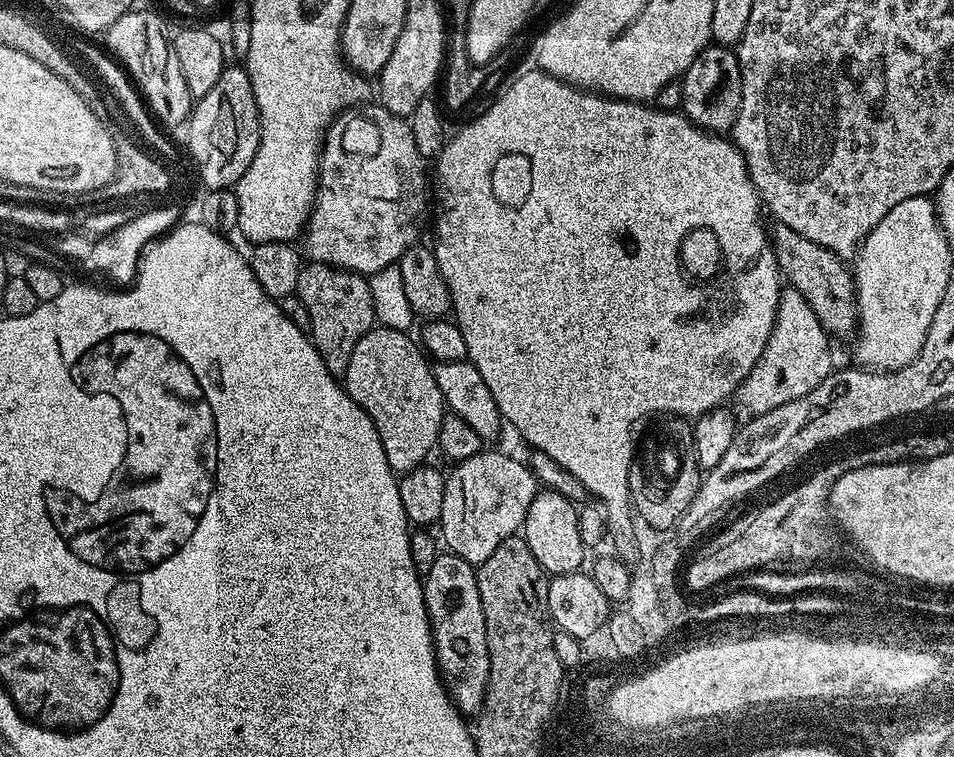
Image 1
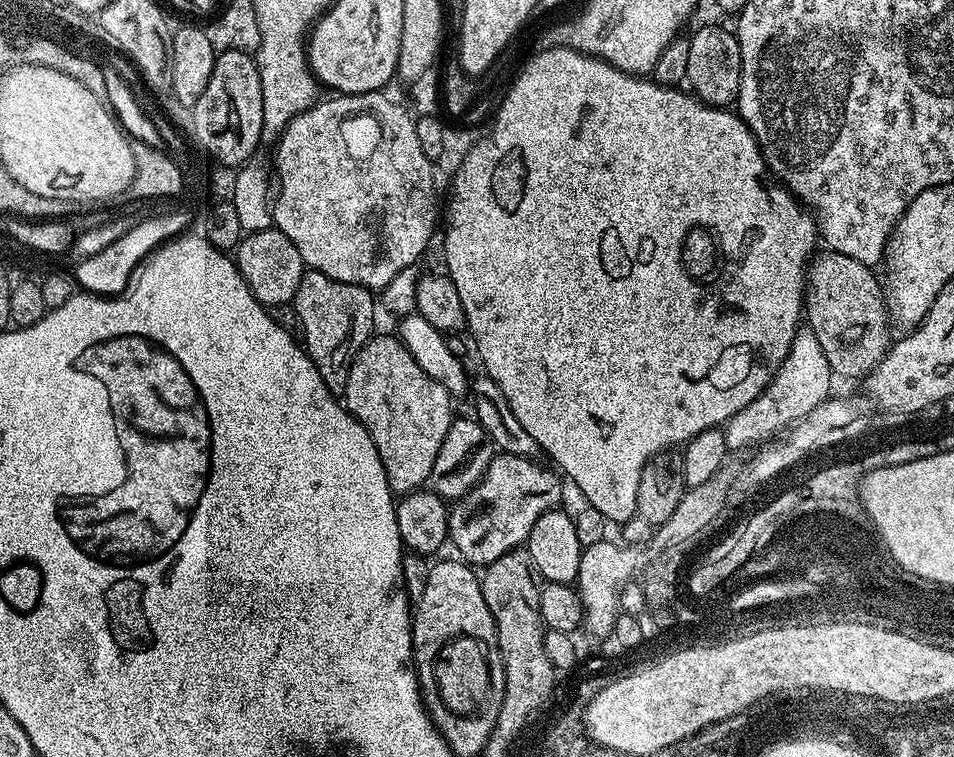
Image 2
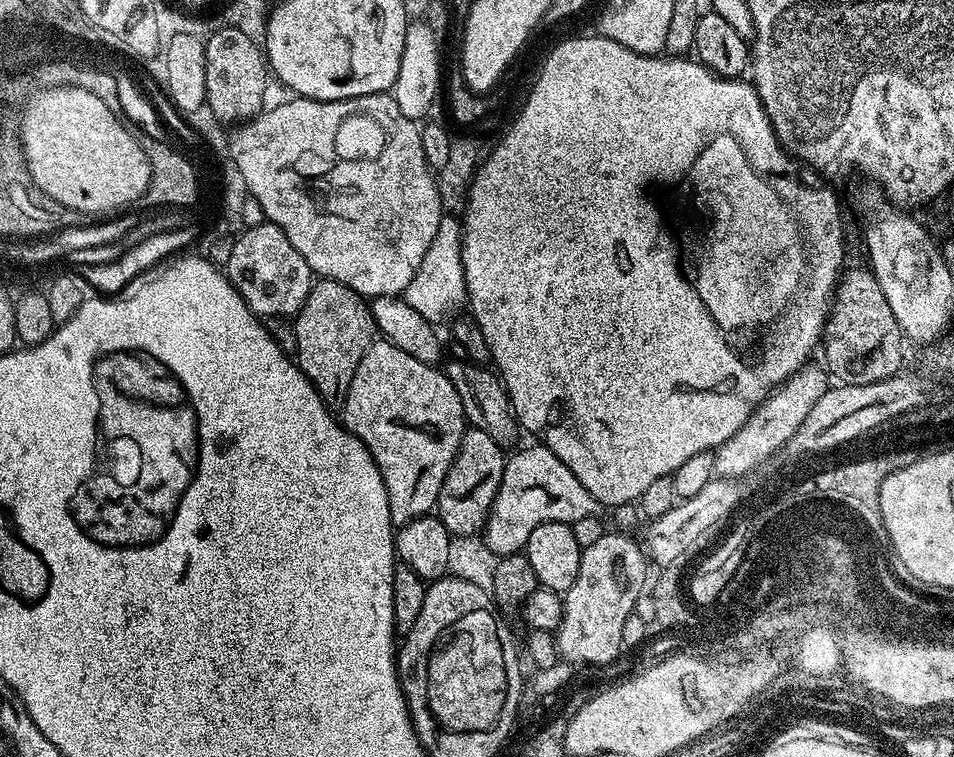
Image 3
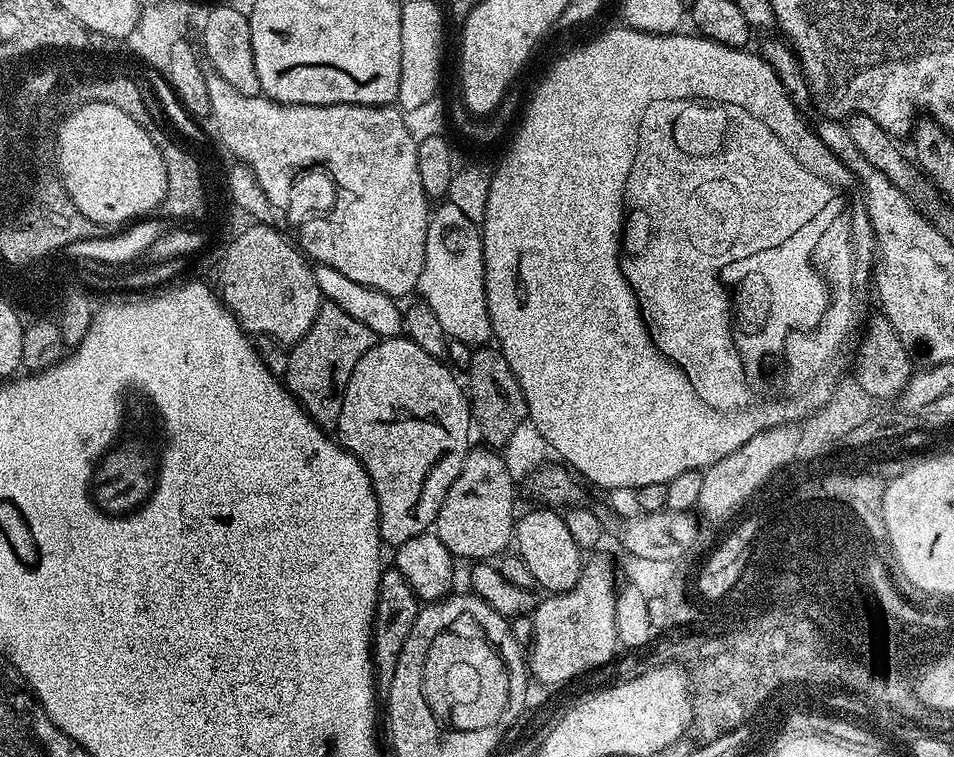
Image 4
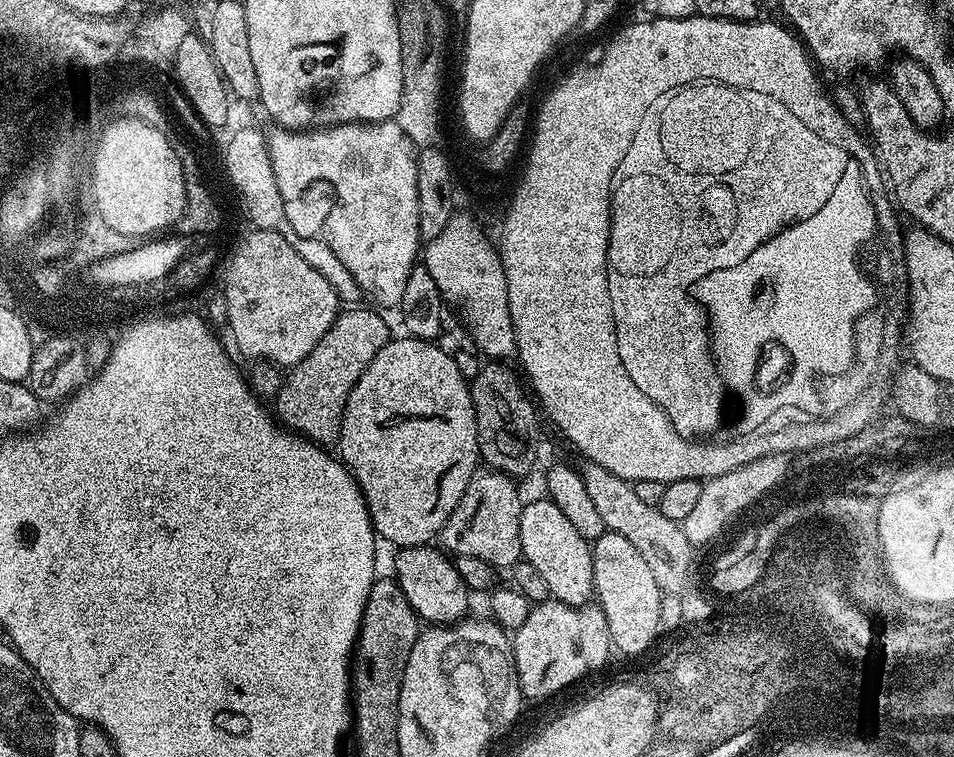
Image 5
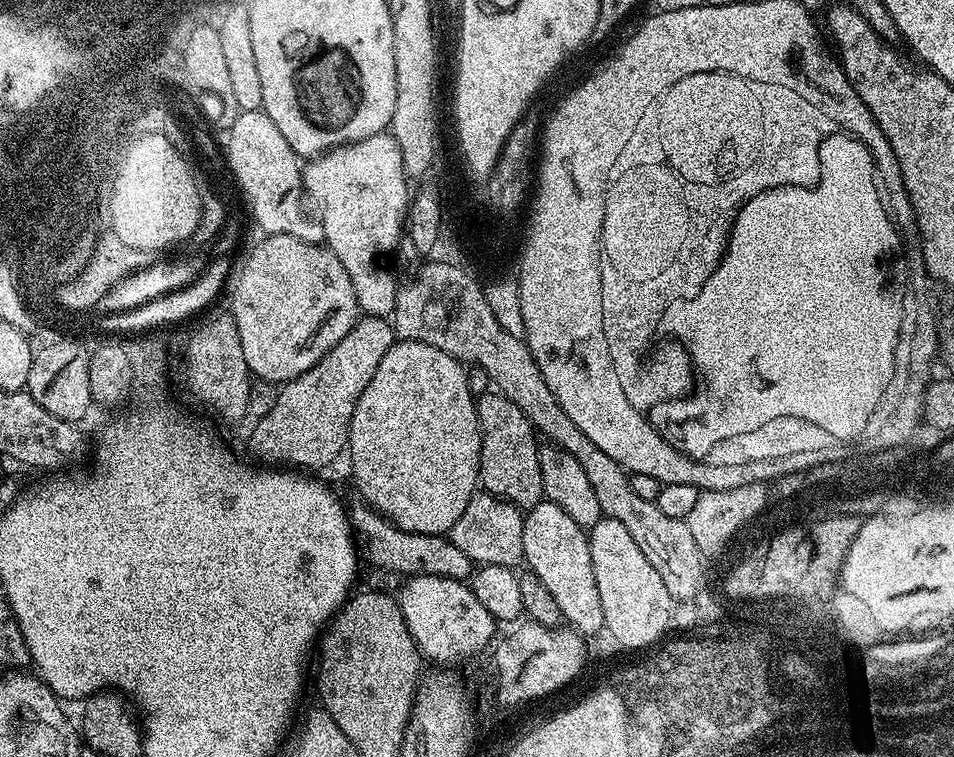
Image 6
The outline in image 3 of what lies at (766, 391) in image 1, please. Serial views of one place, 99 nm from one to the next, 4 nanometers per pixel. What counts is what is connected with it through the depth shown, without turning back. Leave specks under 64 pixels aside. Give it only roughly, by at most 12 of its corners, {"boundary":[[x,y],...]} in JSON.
{"boundary":[[808,362],[715,449],[716,476],[744,478],[793,438],[827,371]]}

